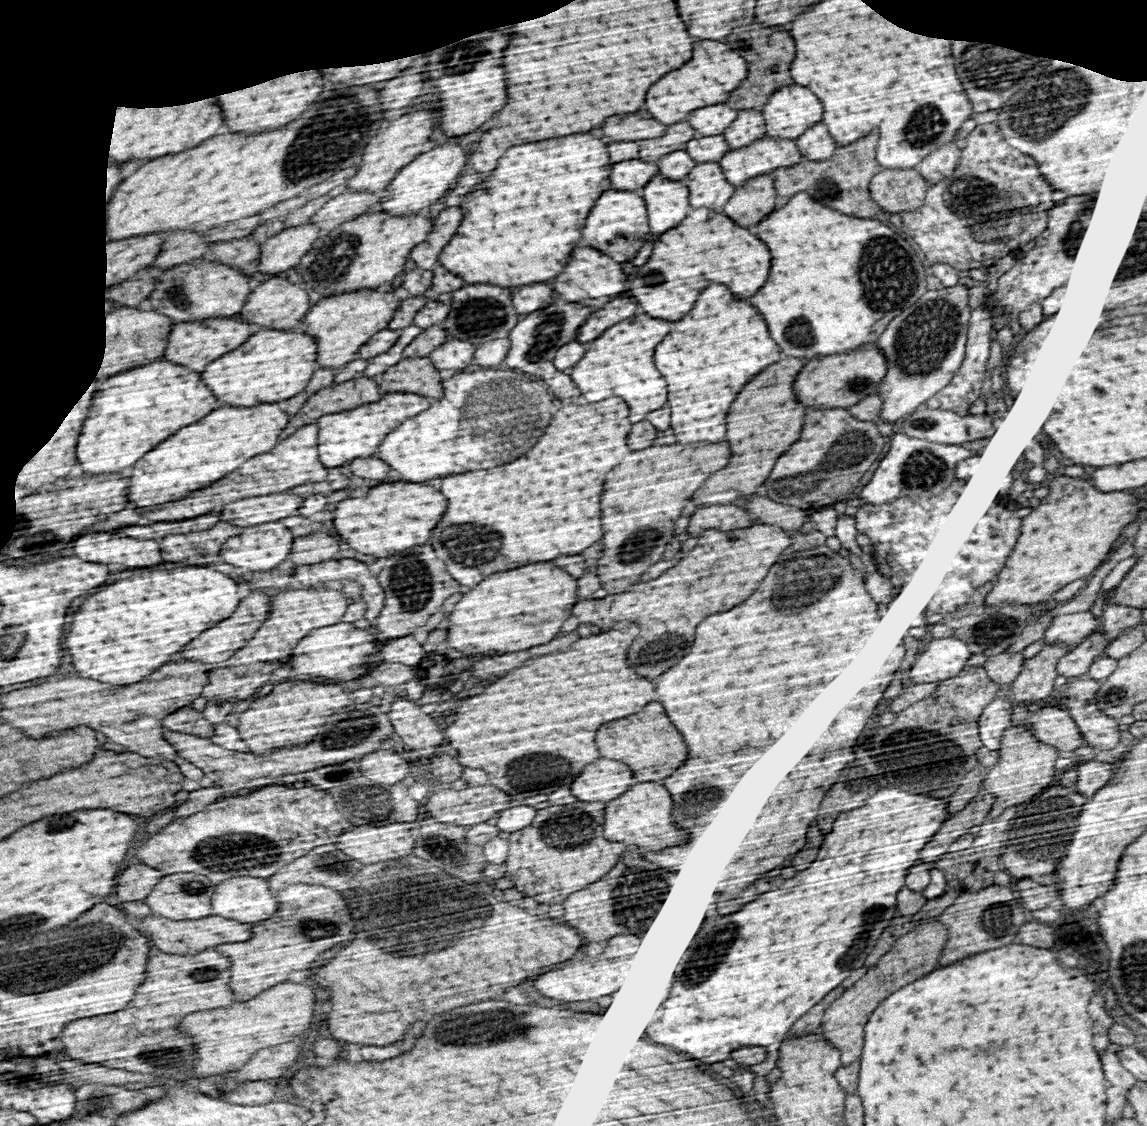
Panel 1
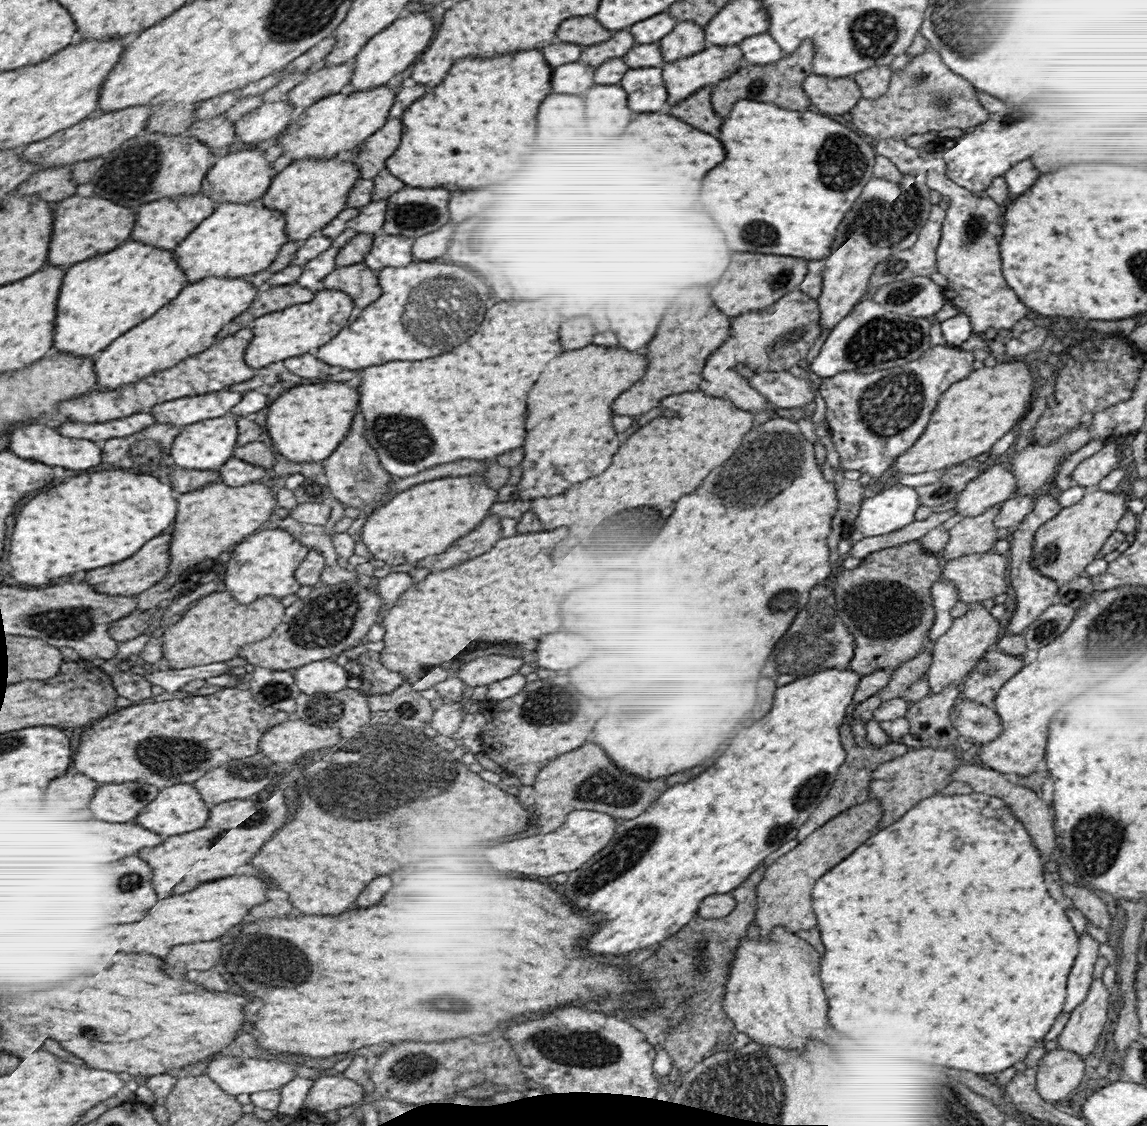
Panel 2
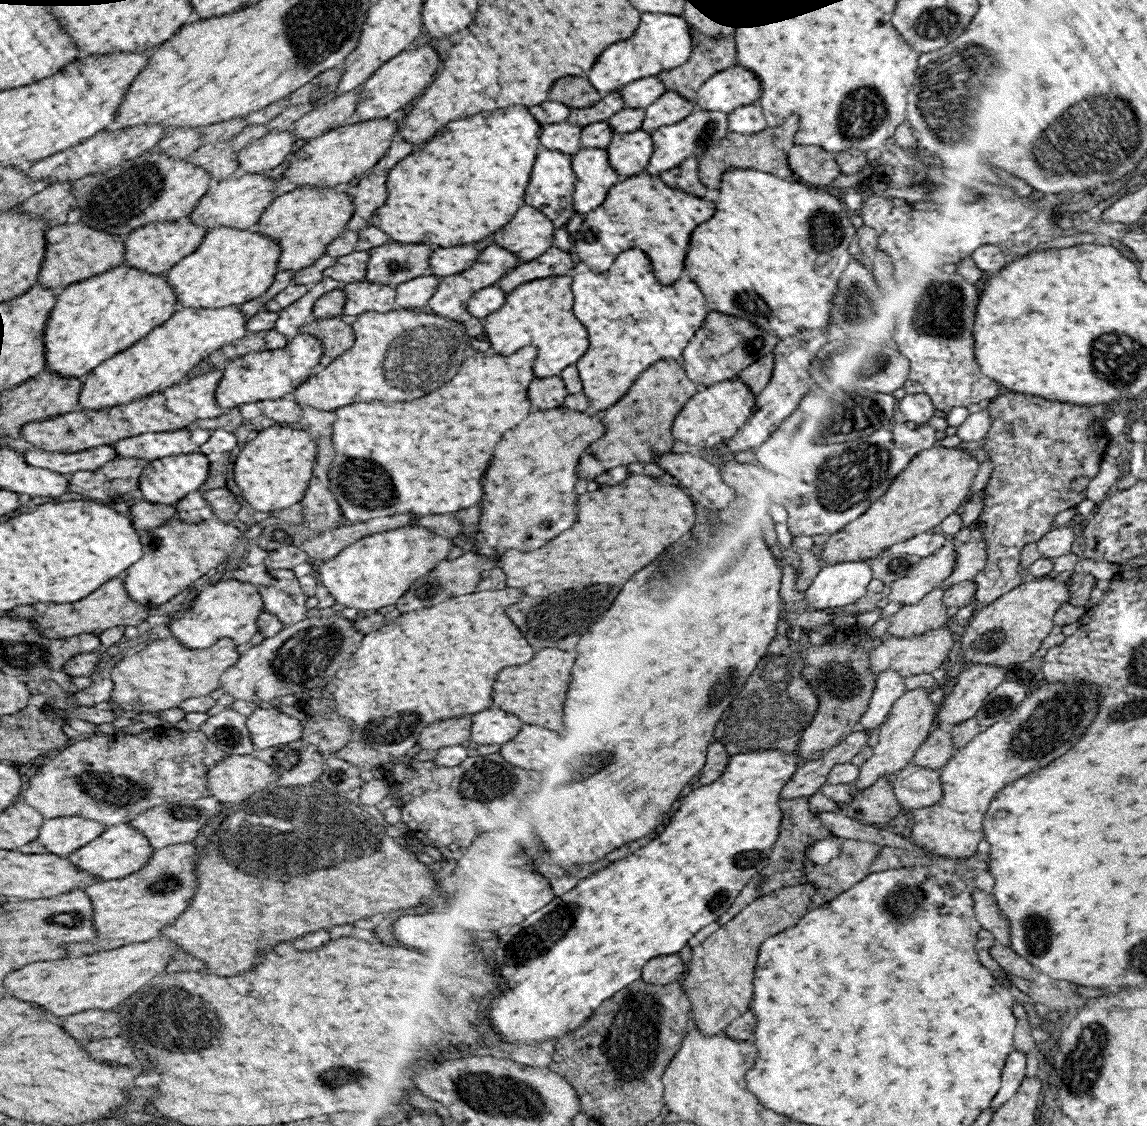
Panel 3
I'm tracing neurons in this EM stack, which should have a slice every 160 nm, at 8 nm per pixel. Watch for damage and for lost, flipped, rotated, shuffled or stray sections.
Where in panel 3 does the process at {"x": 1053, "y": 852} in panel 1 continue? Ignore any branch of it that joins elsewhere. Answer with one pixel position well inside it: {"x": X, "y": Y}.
{"x": 936, "y": 750}

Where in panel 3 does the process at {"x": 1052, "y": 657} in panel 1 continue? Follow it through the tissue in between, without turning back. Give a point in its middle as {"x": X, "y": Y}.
{"x": 928, "y": 615}

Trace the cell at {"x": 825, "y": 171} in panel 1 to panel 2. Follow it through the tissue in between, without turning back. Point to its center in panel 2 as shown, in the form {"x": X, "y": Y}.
{"x": 781, "y": 82}

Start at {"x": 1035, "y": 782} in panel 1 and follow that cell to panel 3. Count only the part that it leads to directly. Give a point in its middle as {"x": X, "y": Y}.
{"x": 907, "y": 725}

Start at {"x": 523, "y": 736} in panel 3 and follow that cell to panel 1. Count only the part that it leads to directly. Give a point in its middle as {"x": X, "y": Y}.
{"x": 642, "y": 817}

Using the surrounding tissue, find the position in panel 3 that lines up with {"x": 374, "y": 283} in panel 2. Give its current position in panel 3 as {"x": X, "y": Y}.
{"x": 350, "y": 329}

